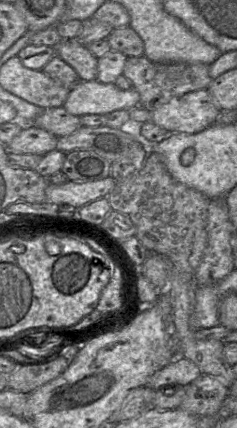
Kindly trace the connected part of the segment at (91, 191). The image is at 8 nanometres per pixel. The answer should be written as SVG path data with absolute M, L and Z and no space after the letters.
M109 176L88 182L67 181L60 185L49 184L45 190L45 202L79 209L92 201L107 197L115 183L115 179Z

